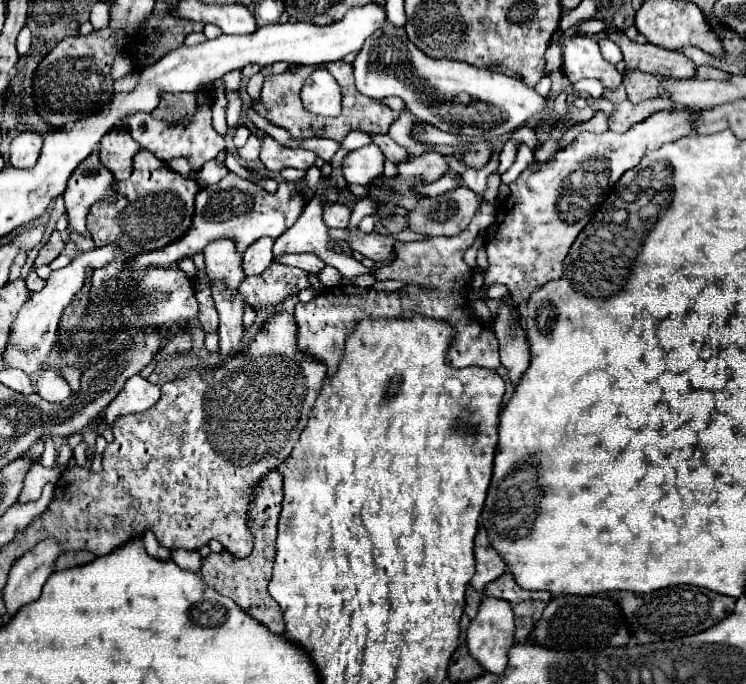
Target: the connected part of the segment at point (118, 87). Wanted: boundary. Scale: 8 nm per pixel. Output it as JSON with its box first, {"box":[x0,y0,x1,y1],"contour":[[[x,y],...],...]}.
{"box":[113,70,140,92],"contour":[[[136,70],[133,71],[135,72],[129,72],[124,78],[114,82],[113,89],[115,92],[131,92],[134,90],[140,81],[140,74]]]}

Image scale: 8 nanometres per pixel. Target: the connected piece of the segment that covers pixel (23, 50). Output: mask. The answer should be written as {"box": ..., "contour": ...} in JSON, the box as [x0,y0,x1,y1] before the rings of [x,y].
{"box":[16,27,32,58],"contour":[[[23,27],[17,37],[16,48],[20,58],[28,55],[32,45],[32,35],[27,27]]]}

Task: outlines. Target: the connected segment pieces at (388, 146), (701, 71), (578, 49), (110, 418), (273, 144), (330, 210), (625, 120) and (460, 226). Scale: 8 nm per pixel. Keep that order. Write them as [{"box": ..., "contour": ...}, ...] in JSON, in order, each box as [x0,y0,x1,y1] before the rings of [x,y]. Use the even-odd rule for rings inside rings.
[{"box":[370,134,408,164],"contour":[[[370,134],[370,138],[372,138],[372,142],[374,142],[376,146],[380,146],[380,150],[384,152],[384,156],[386,156],[388,160],[392,160],[394,164],[404,162],[404,160],[408,158],[408,152],[406,152],[402,146],[398,146],[388,134],[384,134],[384,136],[380,136],[380,134]]]},{"box":[694,66,728,80],"contour":[[[698,66],[694,80],[704,80],[704,78],[716,78],[718,80],[718,78],[728,78],[728,74],[718,70],[718,68],[712,68],[712,66]]]},{"box":[564,36,620,90],"contour":[[[576,36],[564,42],[564,74],[568,74],[570,82],[580,78],[598,78],[606,90],[620,84],[616,66],[602,58],[598,44],[592,38],[584,36]]]},{"box":[102,376,160,428],"contour":[[[132,376],[126,386],[120,390],[118,398],[104,410],[102,426],[112,428],[118,416],[132,414],[132,412],[144,412],[152,408],[152,404],[160,398],[160,386],[150,384],[142,376]]]},{"box":[260,136,316,176],"contour":[[[264,136],[260,160],[272,176],[280,176],[284,168],[310,168],[314,166],[316,154],[310,150],[292,150],[282,146],[272,136]]]},{"box":[324,204,350,228],"contour":[[[328,204],[324,206],[324,222],[328,228],[346,228],[350,220],[350,208],[344,204]]]},{"box":[610,98,674,132],"contour":[[[652,98],[640,104],[632,104],[628,100],[616,104],[616,112],[610,114],[610,130],[614,132],[626,132],[632,124],[642,122],[644,118],[652,116],[658,110],[672,110],[674,104],[668,100],[660,100],[660,98]]]},{"box":[408,186,480,236],"contour":[[[466,186],[424,198],[408,214],[410,230],[424,236],[456,236],[468,228],[480,206],[480,196]]]}]

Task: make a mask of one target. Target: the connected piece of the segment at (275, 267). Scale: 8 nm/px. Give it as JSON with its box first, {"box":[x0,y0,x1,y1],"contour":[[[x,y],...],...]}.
{"box":[238,262,308,310],"contour":[[[272,262],[262,274],[244,278],[238,292],[244,298],[246,306],[262,310],[268,306],[276,306],[288,296],[297,296],[300,290],[308,286],[308,272],[304,272],[302,268],[290,268]]]}

